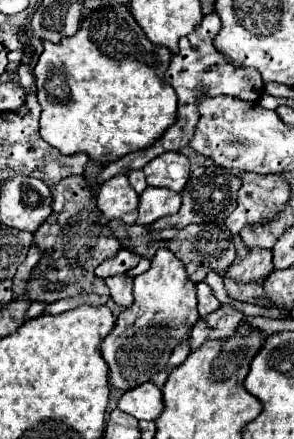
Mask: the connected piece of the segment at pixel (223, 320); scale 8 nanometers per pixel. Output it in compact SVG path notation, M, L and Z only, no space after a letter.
M222 305L220 309L212 311L210 315L200 317L190 333L192 349L198 349L198 345L202 345L202 341L226 339L226 337L234 335L234 331L242 323L242 319L244 319L244 313L234 309L232 305Z

